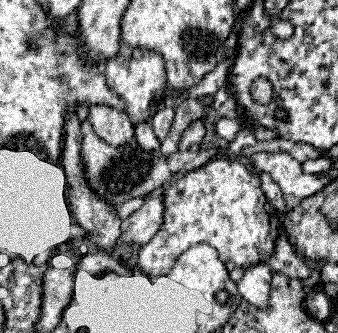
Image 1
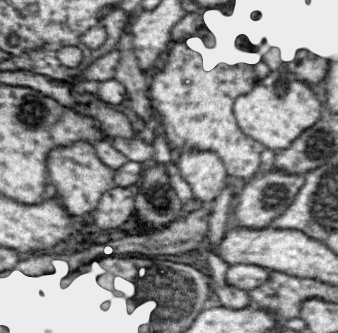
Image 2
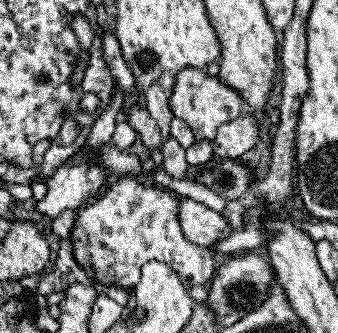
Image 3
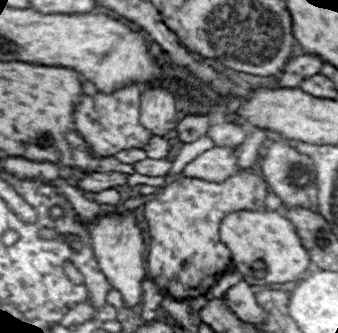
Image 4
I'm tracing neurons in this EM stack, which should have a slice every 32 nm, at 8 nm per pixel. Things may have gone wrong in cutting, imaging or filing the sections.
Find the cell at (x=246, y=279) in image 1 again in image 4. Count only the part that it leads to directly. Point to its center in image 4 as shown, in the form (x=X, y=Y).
(x=242, y=297)

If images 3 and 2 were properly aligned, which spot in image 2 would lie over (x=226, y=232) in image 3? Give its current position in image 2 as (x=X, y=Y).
(x=210, y=196)

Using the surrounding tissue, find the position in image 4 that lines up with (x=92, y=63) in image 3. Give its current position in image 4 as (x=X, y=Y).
(x=20, y=192)

